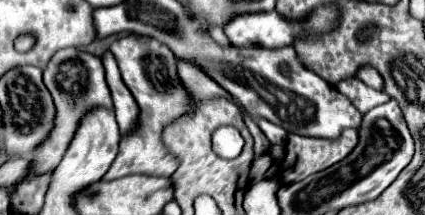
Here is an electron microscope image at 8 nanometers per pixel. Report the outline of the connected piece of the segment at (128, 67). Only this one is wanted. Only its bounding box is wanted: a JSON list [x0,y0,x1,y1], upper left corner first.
[103,35,187,179]

